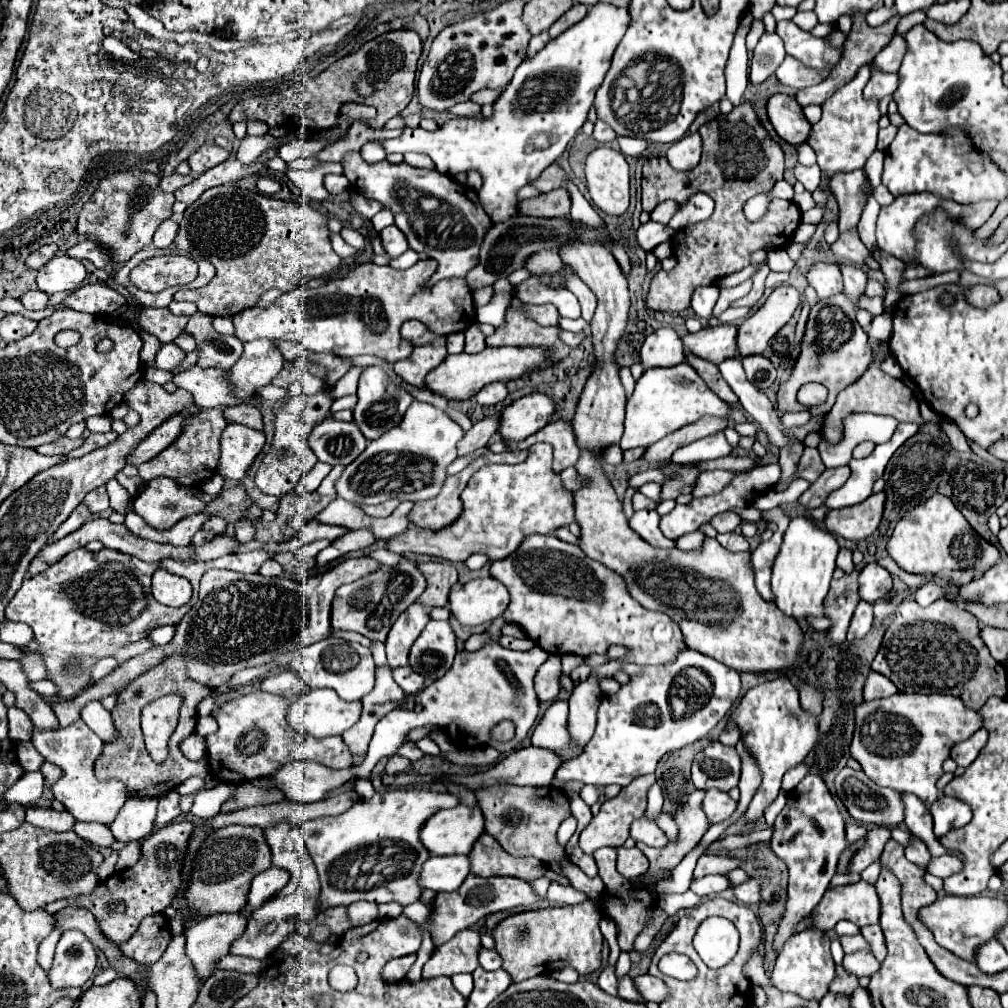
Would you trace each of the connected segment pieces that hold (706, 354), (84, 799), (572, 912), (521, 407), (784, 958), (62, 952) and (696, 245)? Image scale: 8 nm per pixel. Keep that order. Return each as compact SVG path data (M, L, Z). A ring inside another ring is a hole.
M717 325L703 327L697 333L687 333L681 341L689 353L717 365L721 363L721 359L737 357L735 335L737 335L735 325Z
M75 721L69 727L59 731L33 729L33 745L45 757L45 761L51 761L65 771L65 775L51 787L55 799L61 801L75 819L83 823L101 823L109 827L117 817L119 809L123 807L123 803L127 801L127 789L119 779L99 781L95 777L93 765L103 751L103 741L83 721Z
M591 900L574 906L548 907L514 914L495 927L495 949L503 959L503 969L513 977L513 981L543 974L554 963L555 970L570 966L577 969L577 973L587 975L601 965L603 935L599 931L599 919L601 913Z
M531 393L503 409L499 433L507 441L521 441L543 429L555 417L555 401L545 393Z
M805 929L785 941L771 975L771 981L779 991L793 991L807 1001L821 1001L827 995L827 987L833 983L833 979L835 963L829 951L829 935L815 929Z
M75 929L63 931L57 943L53 967L49 969L49 981L53 987L81 987L87 979L91 979L95 965L97 965L97 955L91 941L81 931L75 931Z
M743 101L741 105L733 107L731 113L705 123L701 127L701 137L703 137L703 157L701 163L691 171L673 171L669 165L659 169L653 163L653 157L649 157L643 165L641 181L643 203L649 201L657 203L665 199L685 203L697 191L707 193L715 201L715 211L711 219L687 225L673 235L671 247L677 265L671 271L655 273L647 293L647 305L653 311L679 313L687 309L691 303L691 295L697 287L713 285L719 277L747 267L749 255L757 249L765 247L785 249L791 243L797 225L801 223L799 207L793 201L781 199L773 199L767 215L757 223L747 221L743 215L745 201L753 195L767 193L777 181L783 179L785 171L783 151L779 143L775 143L769 137L767 129L759 123L753 103Z

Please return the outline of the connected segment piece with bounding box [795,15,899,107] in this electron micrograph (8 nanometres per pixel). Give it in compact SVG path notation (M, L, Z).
M853 15L853 29L851 29L851 33L847 35L847 41L845 41L845 45L843 45L843 63L839 63L839 67L833 67L833 71L829 73L829 77L827 77L825 81L821 81L821 83L817 83L817 85L813 85L813 87L805 87L805 89L797 91L797 95L795 95L797 103L799 103L801 107L807 107L807 105L811 105L811 103L821 105L821 103L823 103L825 99L829 99L839 87L847 85L847 83L857 75L857 71L859 71L863 65L871 63L871 61L875 59L875 55L891 41L891 37L893 37L893 33L895 33L897 21L899 21L899 15L891 17L891 19L887 21L887 25L869 27L869 25L865 23L865 15Z

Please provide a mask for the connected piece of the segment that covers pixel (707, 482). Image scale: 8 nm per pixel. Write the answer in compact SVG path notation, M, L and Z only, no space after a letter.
M703 471L693 487L693 497L703 497L715 491L721 491L727 483L731 481L731 473L729 471Z

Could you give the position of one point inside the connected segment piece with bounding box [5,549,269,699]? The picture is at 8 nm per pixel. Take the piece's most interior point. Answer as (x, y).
(117, 593)

